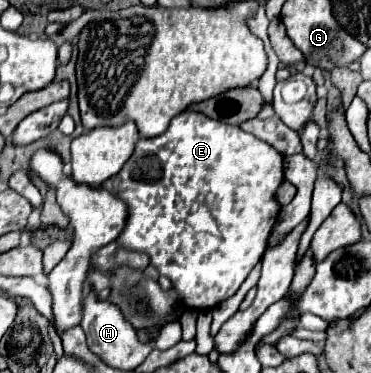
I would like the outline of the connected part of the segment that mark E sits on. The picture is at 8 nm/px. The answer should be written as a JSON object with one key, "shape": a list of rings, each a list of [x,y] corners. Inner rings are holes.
{"shape":[[[181,112],[171,120],[165,134],[157,138],[141,138],[133,156],[127,160],[123,170],[103,182],[103,188],[127,202],[129,218],[119,244],[129,250],[147,252],[151,264],[159,274],[173,282],[181,300],[189,308],[209,310],[231,298],[245,282],[253,266],[261,260],[269,234],[277,222],[279,202],[275,198],[283,182],[283,156],[267,142],[243,132],[239,126],[229,126],[207,118],[199,112]],[[199,202],[211,208],[219,234],[195,234],[187,226],[185,218]]]}

